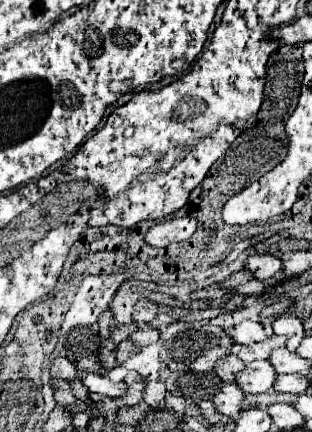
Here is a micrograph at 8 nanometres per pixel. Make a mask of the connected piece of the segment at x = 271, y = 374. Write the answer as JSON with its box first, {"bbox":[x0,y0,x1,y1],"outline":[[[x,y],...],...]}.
{"bbox":[235,360,275,394],"outline":[[[257,360],[247,364],[243,370],[235,374],[237,386],[245,394],[257,394],[257,392],[273,392],[275,382],[275,370],[267,360]]]}

